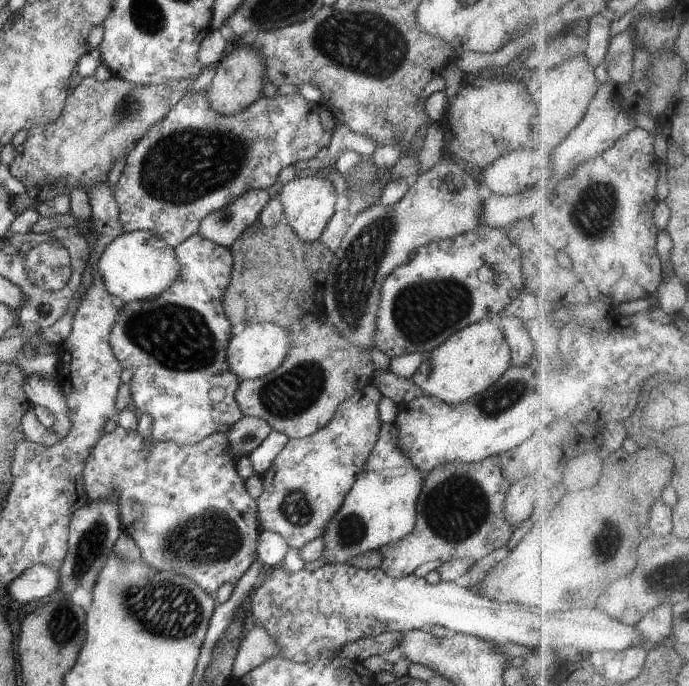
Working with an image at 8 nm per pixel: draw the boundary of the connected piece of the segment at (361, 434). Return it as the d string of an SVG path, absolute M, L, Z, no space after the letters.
M370 384L364 390L344 400L324 428L301 439L289 439L284 450L274 458L272 466L261 474L263 491L256 502L262 530L278 533L286 539L290 547L295 549L301 549L315 538L324 536L327 524L342 506L346 494L361 475L364 463L374 448L382 426L378 412L381 396L382 392Z

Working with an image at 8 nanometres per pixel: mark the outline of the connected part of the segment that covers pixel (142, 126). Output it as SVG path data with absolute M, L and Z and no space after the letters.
M114 75L104 82L96 80L93 76L84 77L82 82L72 90L72 94L67 96L58 120L48 124L35 124L29 128L28 138L22 144L25 147L24 152L22 156L18 156L14 160L12 168L9 169L12 170L14 176L20 176L20 172L22 172L22 174L34 178L34 180L22 180L30 198L40 198L40 196L36 196L38 194L34 190L36 186L54 184L54 180L58 182L58 178L67 180L68 196L76 188L86 190L90 196L95 187L108 180L107 176L115 163L128 156L146 132L158 121L161 121L191 87L190 81L187 80L168 81L161 85L141 85L128 82Z

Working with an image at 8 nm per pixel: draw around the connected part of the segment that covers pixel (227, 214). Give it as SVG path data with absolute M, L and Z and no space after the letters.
M250 189L224 208L207 214L200 221L197 234L229 249L245 228L259 220L260 211L269 200L266 189Z

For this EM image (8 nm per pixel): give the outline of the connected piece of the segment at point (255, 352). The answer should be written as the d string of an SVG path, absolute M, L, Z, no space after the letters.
M261 322L239 328L231 336L226 349L230 370L240 380L257 379L276 370L288 356L291 347L291 331L279 324Z

